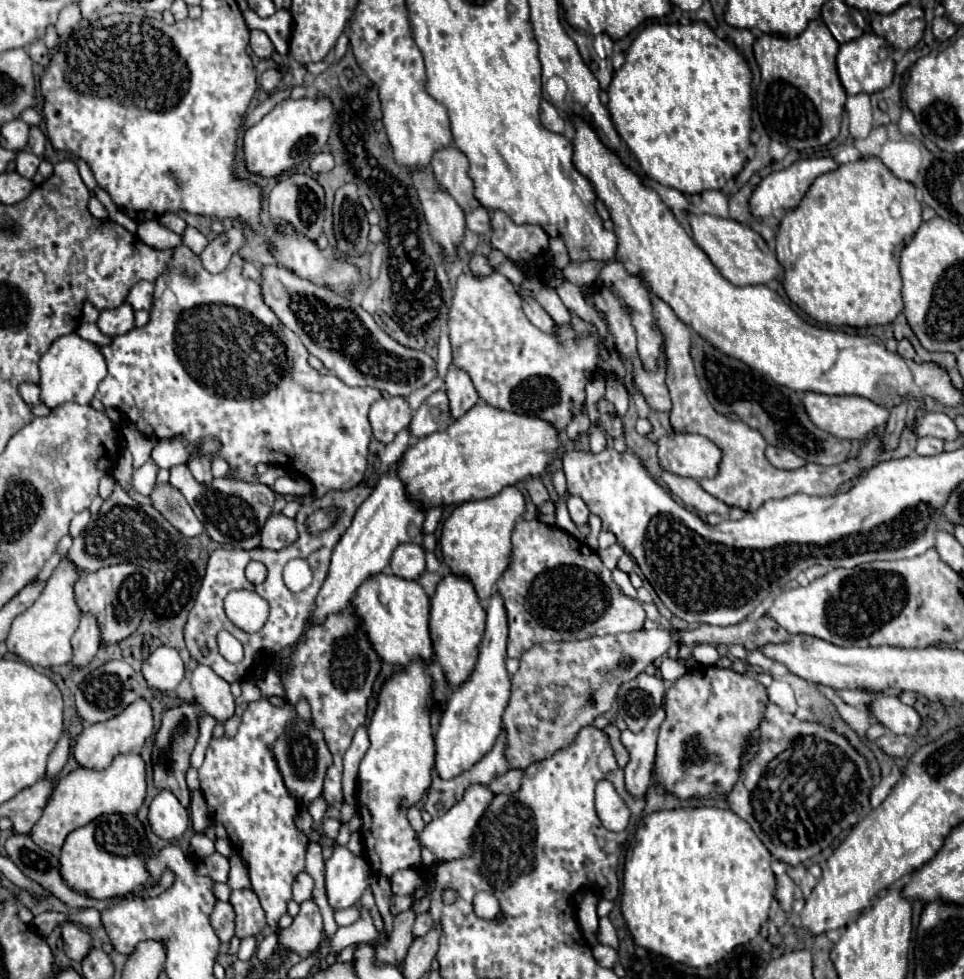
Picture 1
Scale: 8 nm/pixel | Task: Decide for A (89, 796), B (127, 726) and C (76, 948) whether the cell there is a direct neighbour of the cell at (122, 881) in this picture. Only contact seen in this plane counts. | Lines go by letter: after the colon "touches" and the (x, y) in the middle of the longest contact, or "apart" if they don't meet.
A: touches (90, 822)
B: apart
C: apart

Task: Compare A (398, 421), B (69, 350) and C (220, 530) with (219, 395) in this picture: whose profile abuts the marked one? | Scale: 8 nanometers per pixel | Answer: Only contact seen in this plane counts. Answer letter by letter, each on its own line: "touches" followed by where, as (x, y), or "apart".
A: touches (368, 414)
B: touches (106, 370)
C: touches (242, 479)

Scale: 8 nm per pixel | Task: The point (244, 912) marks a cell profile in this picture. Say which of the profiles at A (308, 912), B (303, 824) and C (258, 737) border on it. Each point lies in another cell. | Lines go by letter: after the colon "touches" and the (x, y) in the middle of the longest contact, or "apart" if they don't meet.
A: apart
B: apart
C: touches (261, 906)

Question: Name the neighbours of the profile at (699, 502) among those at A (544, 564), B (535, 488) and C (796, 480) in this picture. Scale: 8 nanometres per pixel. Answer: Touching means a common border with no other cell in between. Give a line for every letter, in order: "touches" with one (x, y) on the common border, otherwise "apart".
A: apart
B: apart
C: touches (712, 494)

